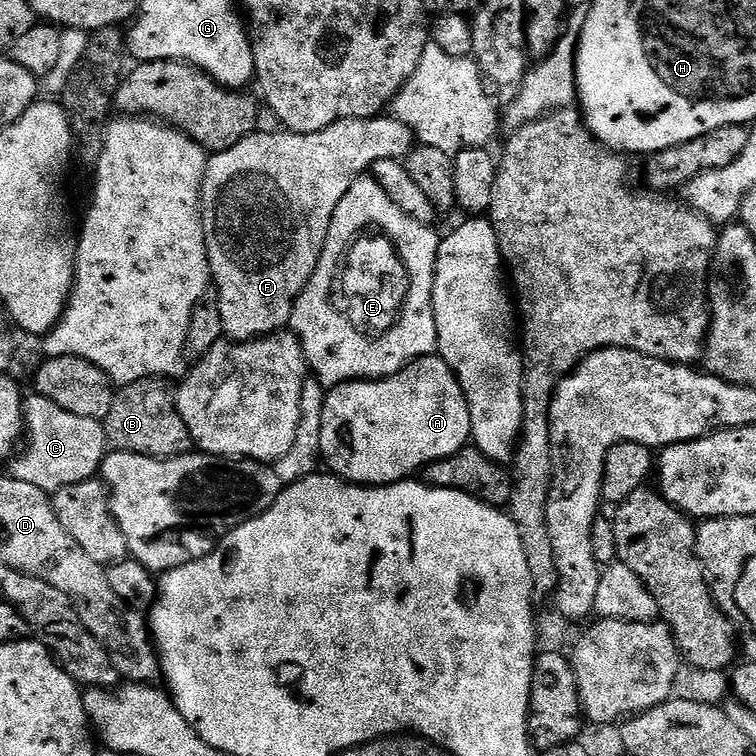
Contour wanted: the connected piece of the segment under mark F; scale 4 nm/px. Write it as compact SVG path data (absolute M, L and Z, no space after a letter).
M381 114L361 120L339 120L326 130L314 134L300 135L299 132L279 130L280 132L263 132L257 130L250 133L238 146L230 146L230 150L222 150L207 157L204 165L204 177L200 187L200 220L204 224L204 237L206 238L206 250L208 251L208 271L211 283L216 289L220 299L222 310L222 330L229 341L254 340L261 336L270 336L289 327L292 318L292 307L296 305L296 299L300 292L310 282L314 270L324 253L327 234L330 231L331 215L342 201L351 184L361 179L371 169L374 162L382 158L403 161L414 147L414 137L409 124L403 124L391 114Z

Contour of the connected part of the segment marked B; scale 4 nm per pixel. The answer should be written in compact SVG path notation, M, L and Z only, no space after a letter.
M163 379L139 380L123 385L113 395L110 414L103 420L104 433L115 451L157 456L169 460L171 456L183 456L193 451L192 435L186 430L186 422L176 409L173 393Z

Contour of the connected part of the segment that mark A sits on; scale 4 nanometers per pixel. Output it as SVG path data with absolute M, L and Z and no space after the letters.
M439 355L422 357L412 360L404 368L398 370L393 376L380 379L353 379L346 384L337 384L325 395L324 409L322 410L322 442L320 443L320 454L325 465L329 464L331 471L342 480L350 484L363 484L365 486L379 486L381 484L399 484L407 480L413 474L419 473L430 462L446 458L458 450L462 450L471 441L472 427L470 426L470 410L466 398L462 394L462 386L458 378L450 370L445 360Z

